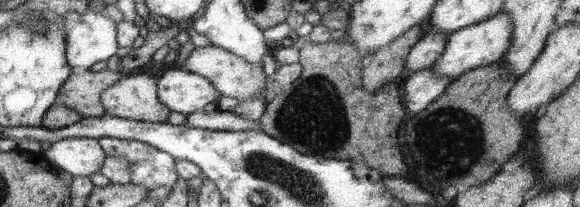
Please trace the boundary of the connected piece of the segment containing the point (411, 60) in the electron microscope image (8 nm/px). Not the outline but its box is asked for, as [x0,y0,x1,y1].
[397,30,447,82]

